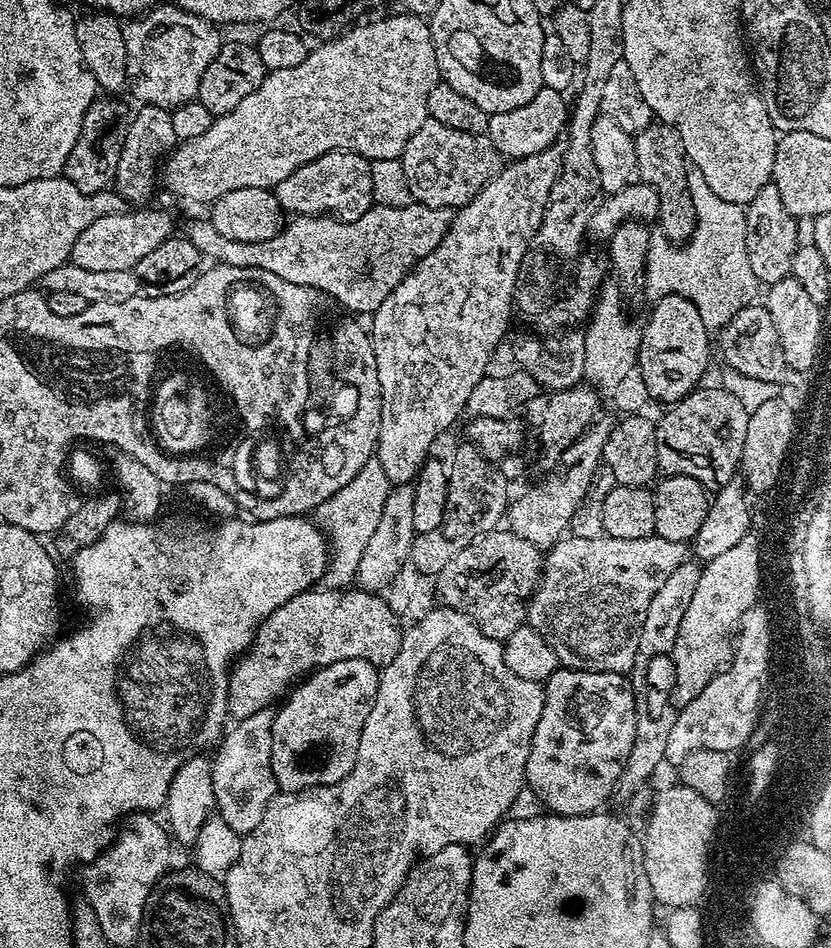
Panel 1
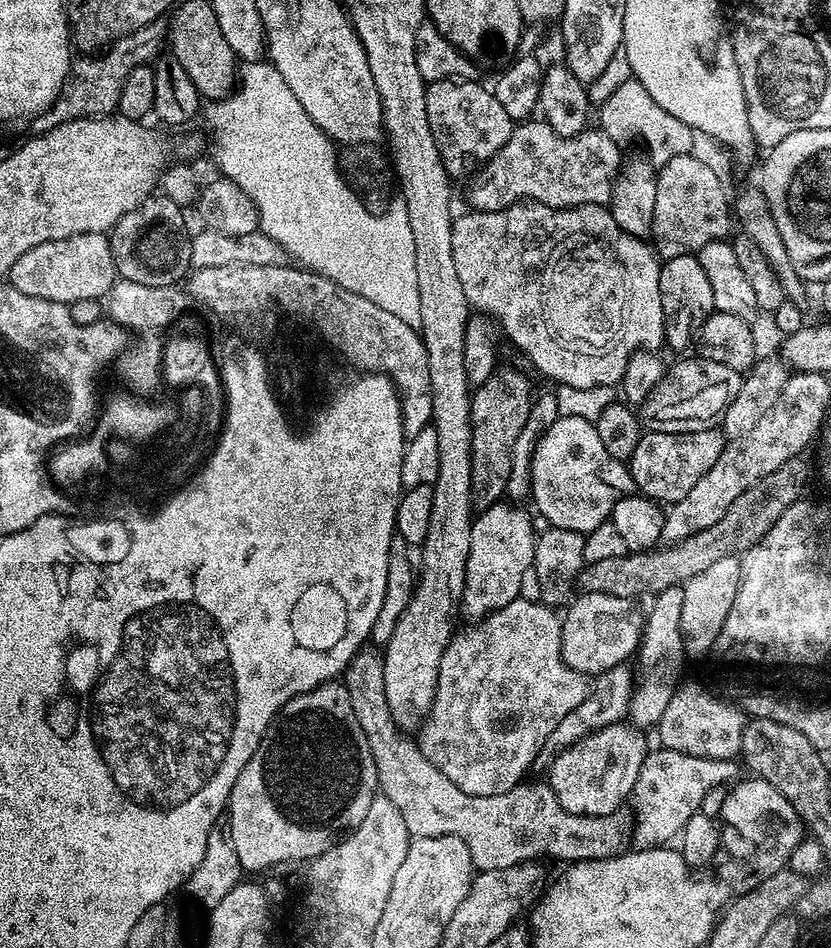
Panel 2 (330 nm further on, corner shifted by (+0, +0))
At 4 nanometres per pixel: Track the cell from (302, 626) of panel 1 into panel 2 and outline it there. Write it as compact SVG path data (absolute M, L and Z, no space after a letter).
M379 651L357 652L348 663L347 676L346 687L354 706L354 718L358 718L358 726L362 726L366 742L370 742L370 754L374 754L379 791L394 802L398 814L402 814L409 837L462 838L466 850L470 850L476 872L506 870L514 866L512 860L523 864L520 856L528 860L528 852L536 848L536 844L528 844L528 840L536 840L536 832L532 832L528 824L532 824L532 816L540 812L540 800L544 800L540 788L529 788L526 782L521 782L493 796L471 796L458 790L458 786L454 786L454 782L450 782L450 778L446 778L446 774L439 772L429 760L418 758L417 745L404 737L407 735L392 716L386 702L383 655Z

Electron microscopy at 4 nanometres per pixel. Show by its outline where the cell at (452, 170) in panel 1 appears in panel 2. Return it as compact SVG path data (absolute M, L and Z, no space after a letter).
M529 118L523 122L517 123L515 127L513 127L506 146L502 146L493 156L489 157L483 167L481 167L484 169L473 178L472 185L468 188L468 200L472 203L469 205L478 212L497 212L517 202L535 202L545 204L551 208L575 208L578 204L607 205L612 199L612 182L616 179L622 167L622 155L620 156L619 148L616 146L615 142L612 141L615 139L613 139L609 133L603 130L597 130L597 132L592 131L593 130L585 130L579 132L577 136L563 136L562 134L558 134L558 130L551 128L543 118Z

